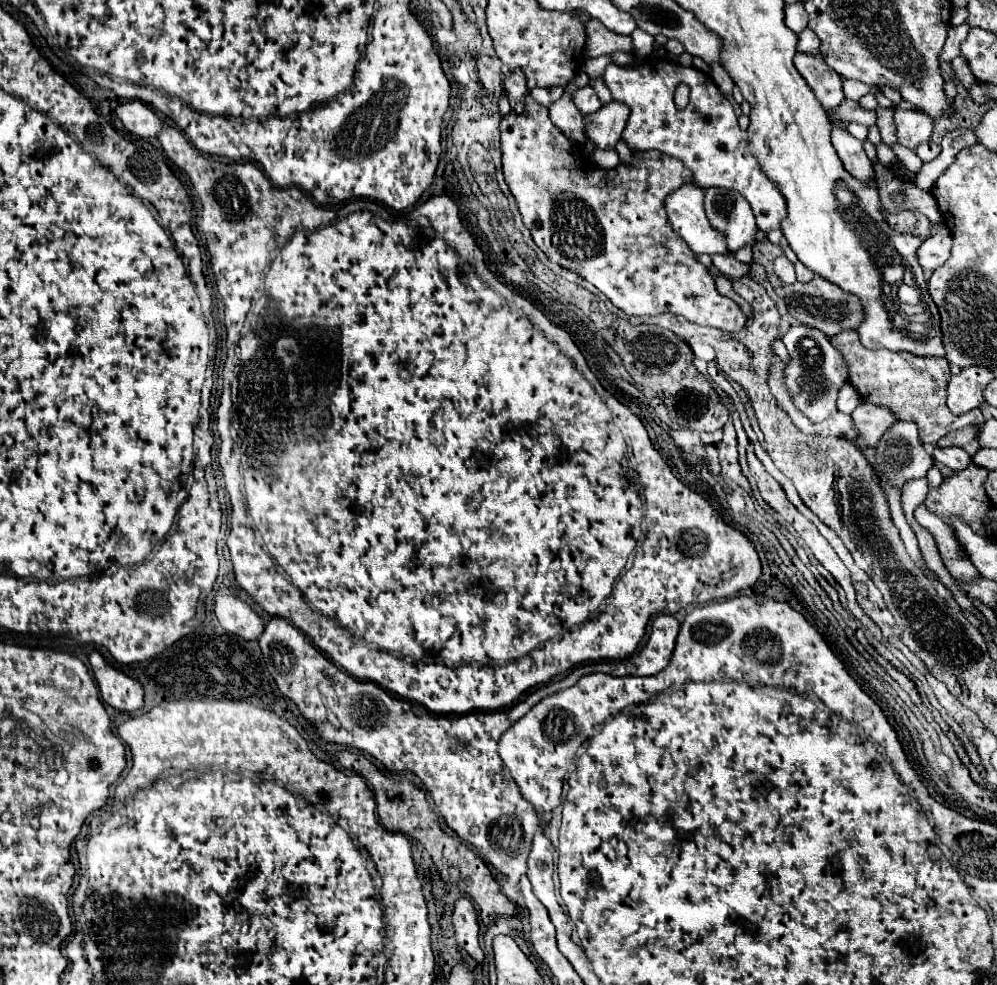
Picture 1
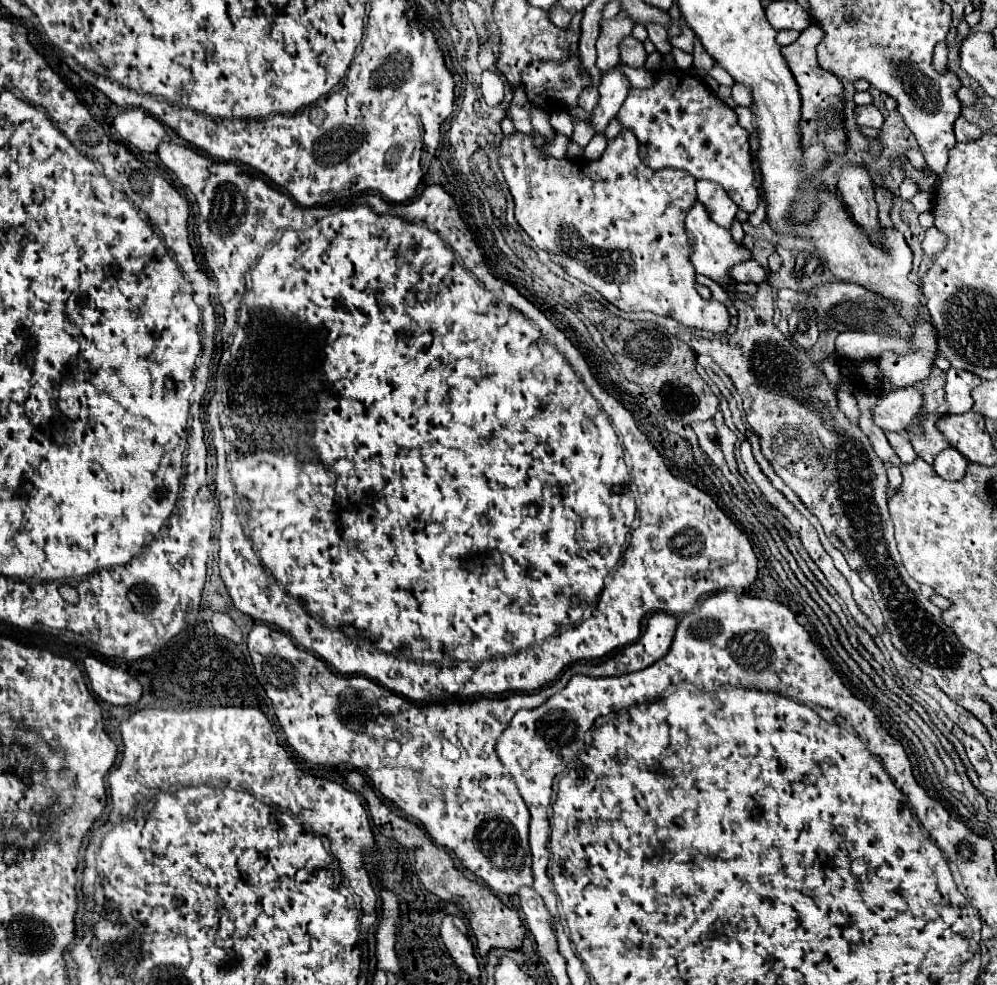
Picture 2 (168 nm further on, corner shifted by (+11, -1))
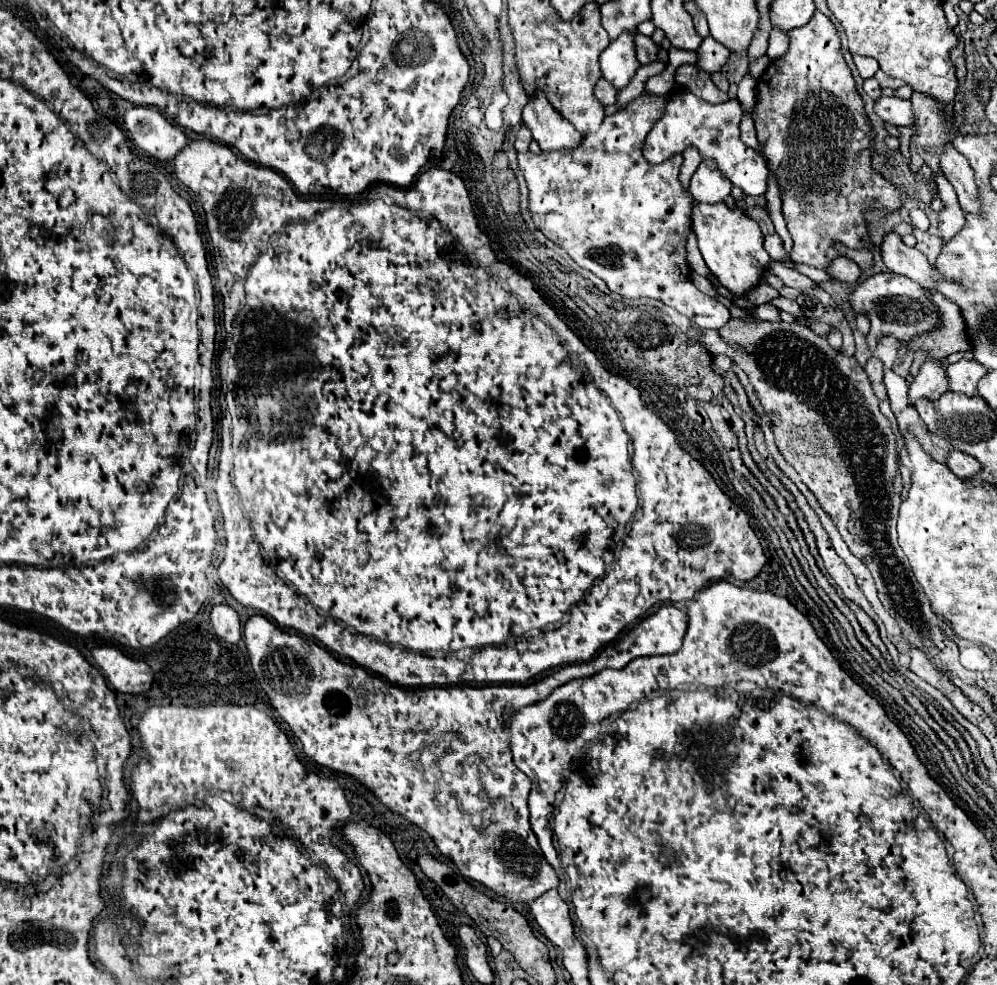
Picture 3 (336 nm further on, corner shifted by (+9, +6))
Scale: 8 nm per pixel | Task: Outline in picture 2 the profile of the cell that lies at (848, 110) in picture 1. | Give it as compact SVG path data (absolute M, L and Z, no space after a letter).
M875 105L857 107L855 109L855 119L857 119L857 125L865 125L865 127L879 129L883 125L883 115L879 113L879 109Z

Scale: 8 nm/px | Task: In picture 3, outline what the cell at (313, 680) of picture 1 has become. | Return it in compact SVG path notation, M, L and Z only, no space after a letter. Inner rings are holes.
M663 604L659 610L631 630L625 632L625 650L607 650L599 656L599 668L595 660L563 666L549 676L537 680L537 684L491 684L491 686L455 685L447 687L399 688L387 684L387 680L367 672L359 664L345 664L323 646L307 640L295 632L281 630L269 618L255 614L243 626L245 646L255 676L269 696L273 708L291 726L301 740L305 754L317 764L343 772L359 780L367 790L375 794L391 812L403 816L411 824L419 826L435 842L441 856L453 860L457 870L497 896L511 902L533 902L537 896L559 886L559 876L545 860L537 838L529 826L527 796L531 780L513 764L511 758L511 732L509 720L523 706L535 704L551 694L557 686L573 680L597 674L607 662L607 668L623 668L627 662L639 656L673 654L681 648L687 630L687 614L677 606ZM607 658L607 660L605 660ZM425 750L431 750L429 758ZM427 760L427 762L425 762ZM429 768L429 770L427 770Z

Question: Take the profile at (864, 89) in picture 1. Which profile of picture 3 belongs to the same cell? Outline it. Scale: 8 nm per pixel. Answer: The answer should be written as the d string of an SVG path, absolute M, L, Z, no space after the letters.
M853 56L853 60L855 60L855 66L857 66L861 78L871 78L879 70L879 64L877 64L875 58L869 58L869 56Z

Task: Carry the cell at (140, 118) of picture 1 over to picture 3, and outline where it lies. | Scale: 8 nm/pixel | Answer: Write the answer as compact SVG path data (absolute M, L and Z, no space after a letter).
M131 108L125 126L135 144L159 160L173 160L187 146L187 136L155 108Z

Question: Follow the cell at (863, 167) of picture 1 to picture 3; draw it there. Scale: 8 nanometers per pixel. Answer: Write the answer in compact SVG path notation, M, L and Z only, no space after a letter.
M895 232L885 234L881 244L881 258L895 274L903 274L931 292L937 292L937 282L943 280L937 268L929 264L929 260L917 248L907 248L901 242L901 236Z

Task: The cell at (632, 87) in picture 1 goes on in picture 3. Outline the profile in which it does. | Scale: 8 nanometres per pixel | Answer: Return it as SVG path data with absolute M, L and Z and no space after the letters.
M677 88L671 92L667 108L663 118L651 128L643 156L651 164L659 164L673 154L683 152L689 144L695 144L701 152L701 158L705 160L715 160L721 172L735 184L739 186L745 194L749 196L763 196L767 192L767 178L769 178L769 168L767 160L749 148L747 144L741 142L739 138L739 120L741 120L741 106L737 100L727 100L721 104L709 104L695 94L691 94L685 88Z

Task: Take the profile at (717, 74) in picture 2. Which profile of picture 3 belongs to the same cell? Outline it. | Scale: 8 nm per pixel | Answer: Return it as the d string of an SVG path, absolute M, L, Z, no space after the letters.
M707 36L703 40L703 44L699 46L699 68L707 70L707 72L719 72L721 66L729 60L729 50L721 48L719 42L715 42L711 36Z

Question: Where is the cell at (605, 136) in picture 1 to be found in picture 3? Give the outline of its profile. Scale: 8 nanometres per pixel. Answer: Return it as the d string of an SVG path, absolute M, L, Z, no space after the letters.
M623 32L619 38L611 40L599 58L603 78L609 80L617 90L625 88L635 70L641 66L635 54L635 34L637 32Z

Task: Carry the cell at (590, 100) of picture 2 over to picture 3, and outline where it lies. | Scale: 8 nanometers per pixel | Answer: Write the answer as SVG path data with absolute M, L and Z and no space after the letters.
M601 78L595 86L595 96L607 106L607 104L615 104L617 102L617 90L613 88L611 82L607 82L605 78Z

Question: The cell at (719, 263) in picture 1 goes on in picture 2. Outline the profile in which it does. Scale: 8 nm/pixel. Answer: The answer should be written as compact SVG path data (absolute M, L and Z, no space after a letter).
M753 259L731 267L729 277L735 279L735 283L761 283L761 281L767 279L763 267L757 261L753 261Z

